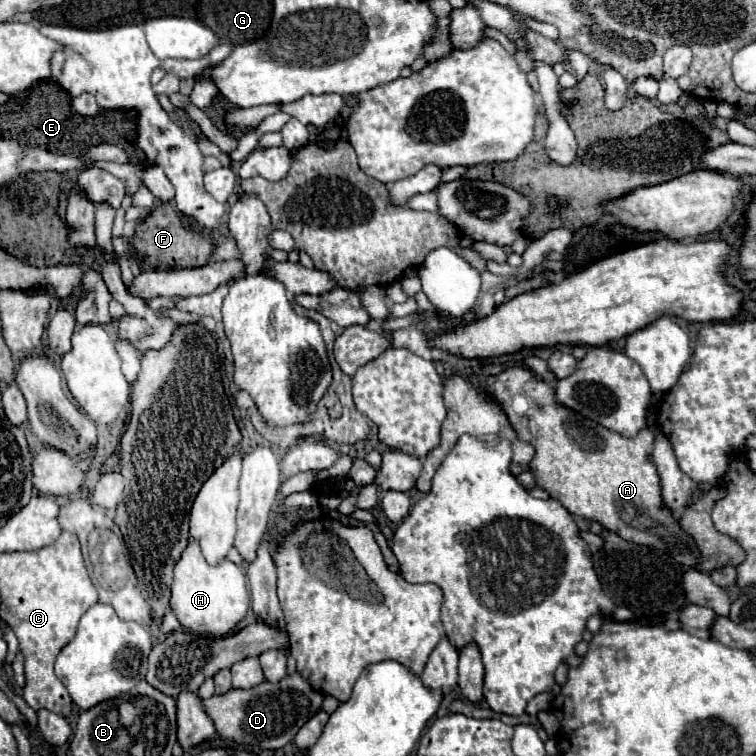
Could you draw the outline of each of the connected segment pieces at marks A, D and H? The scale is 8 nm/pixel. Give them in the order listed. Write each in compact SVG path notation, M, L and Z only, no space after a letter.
M512 367L496 377L488 377L484 391L502 405L518 439L530 443L536 449L530 469L536 475L536 483L542 489L546 489L552 499L560 501L570 513L586 517L586 519L594 519L602 527L616 531L626 541L632 541L636 545L664 549L676 563L684 567L696 569L700 565L702 555L694 539L678 525L678 519L672 515L672 511L662 501L660 477L650 455L652 443L654 443L654 431L650 427L644 427L632 439L622 437L620 433L610 431L582 417L580 413L558 405L554 399L554 389L548 387L548 383L538 381L526 367Z
M294 673L286 675L278 685L264 681L252 689L230 689L226 695L212 695L202 701L202 707L224 741L234 741L236 745L258 745L262 749L282 749L322 707L322 695Z
M194 539L188 541L180 561L174 567L174 583L170 607L184 629L200 635L224 637L234 629L238 621L244 619L250 605L250 595L246 589L246 575L230 559L220 561L220 565L208 565L200 547Z

